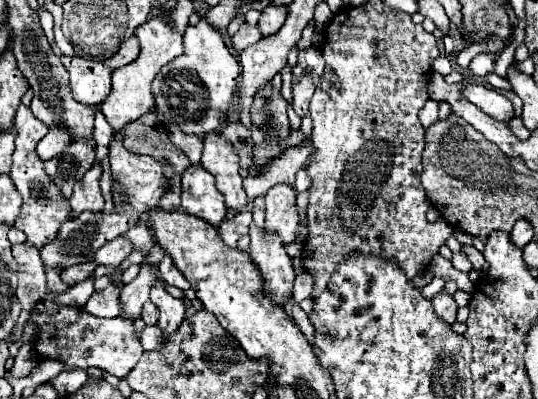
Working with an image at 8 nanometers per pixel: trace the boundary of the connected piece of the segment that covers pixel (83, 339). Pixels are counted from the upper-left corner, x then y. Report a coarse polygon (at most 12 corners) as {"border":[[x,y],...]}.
{"border":[[46,270],[36,324],[40,360],[124,378],[142,344],[130,320],[60,306],[70,288]]}

